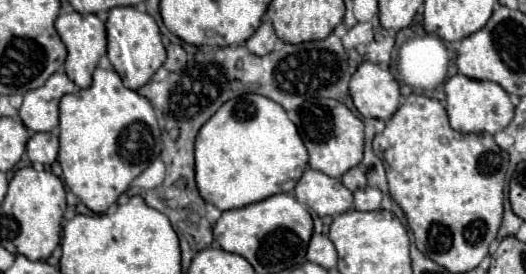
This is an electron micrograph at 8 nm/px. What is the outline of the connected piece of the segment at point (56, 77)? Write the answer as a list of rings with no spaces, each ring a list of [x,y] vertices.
[[[54,72],[44,86],[30,90],[20,108],[20,120],[32,132],[50,132],[58,126],[58,102],[64,94],[76,92],[76,84],[64,74]]]

